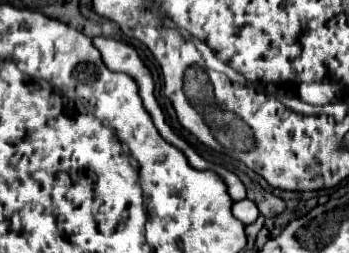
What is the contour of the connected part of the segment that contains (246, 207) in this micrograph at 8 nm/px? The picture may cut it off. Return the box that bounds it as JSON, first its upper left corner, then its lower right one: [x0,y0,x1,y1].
[232,199,258,225]

